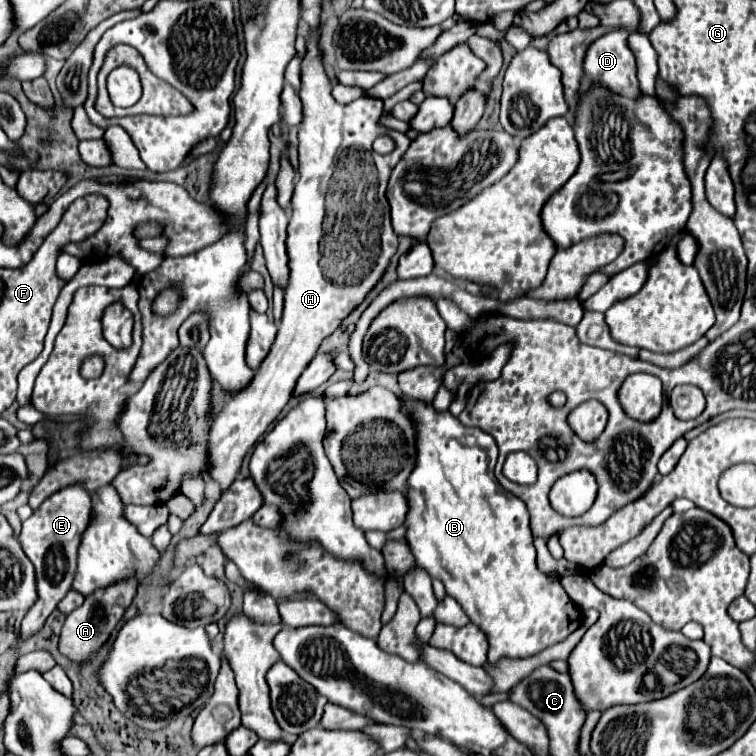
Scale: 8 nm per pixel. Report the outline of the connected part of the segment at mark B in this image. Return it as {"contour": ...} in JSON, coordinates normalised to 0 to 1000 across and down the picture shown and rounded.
{"contour":[[[533,529],[536,532],[536,542],[546,550],[549,561],[552,561],[552,614],[549,614],[549,622],[544,624],[541,630],[541,646],[538,646],[538,661],[541,661],[541,683],[538,683],[538,717],[546,728],[546,735],[552,741],[552,746],[557,751],[562,751],[570,765],[581,765],[586,772],[589,772],[589,780],[591,786],[597,786],[610,802],[612,807],[618,810],[620,820],[626,825],[631,825],[634,831],[639,831],[639,836],[644,839],[644,847],[647,847],[647,876],[655,878],[660,876],[663,870],[697,870],[697,868],[708,868],[710,862],[731,854],[731,852],[739,852],[745,849],[755,836],[761,836],[769,825],[769,810],[763,804],[763,799],[753,791],[753,786],[745,780],[739,765],[729,765],[726,759],[716,757],[710,751],[710,733],[708,733],[708,722],[705,722],[705,712],[702,712],[702,701],[700,701],[700,677],[694,672],[694,667],[681,659],[679,653],[671,653],[655,627],[652,627],[652,619],[655,619],[655,611],[657,611],[657,590],[655,590],[655,582],[647,577],[647,585],[634,585],[634,569],[623,569],[623,566],[615,566],[610,563],[610,558],[597,550],[597,545],[583,545],[578,548],[573,542],[573,537],[567,534],[560,534],[560,532],[552,532],[552,529]]]}

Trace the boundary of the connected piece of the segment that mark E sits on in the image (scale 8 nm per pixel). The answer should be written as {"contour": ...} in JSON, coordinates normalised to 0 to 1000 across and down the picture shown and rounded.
{"contour":[[[94,643],[86,648],[73,651],[65,656],[46,677],[41,685],[30,690],[30,704],[28,704],[28,722],[41,746],[46,749],[46,772],[52,780],[52,791],[46,802],[36,807],[28,823],[28,841],[38,844],[44,836],[54,833],[60,825],[62,815],[73,807],[78,794],[91,783],[97,759],[102,751],[102,725],[107,720],[107,709],[115,698],[120,683],[120,656],[107,643]]]}

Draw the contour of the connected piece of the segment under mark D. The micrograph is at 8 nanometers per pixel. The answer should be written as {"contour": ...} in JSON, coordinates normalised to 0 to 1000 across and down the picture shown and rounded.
{"contour":[[[808,40],[790,50],[774,74],[771,90],[771,116],[776,103],[787,108],[800,108],[808,119],[829,127],[845,127],[845,106],[840,101],[840,74],[829,61],[829,40]]]}

